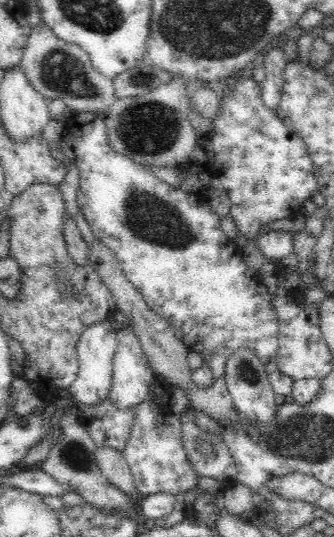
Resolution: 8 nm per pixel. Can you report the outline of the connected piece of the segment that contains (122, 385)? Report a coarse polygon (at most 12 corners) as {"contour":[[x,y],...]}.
{"contour":[[130,325],[117,331],[107,398],[134,408],[156,374]]}

